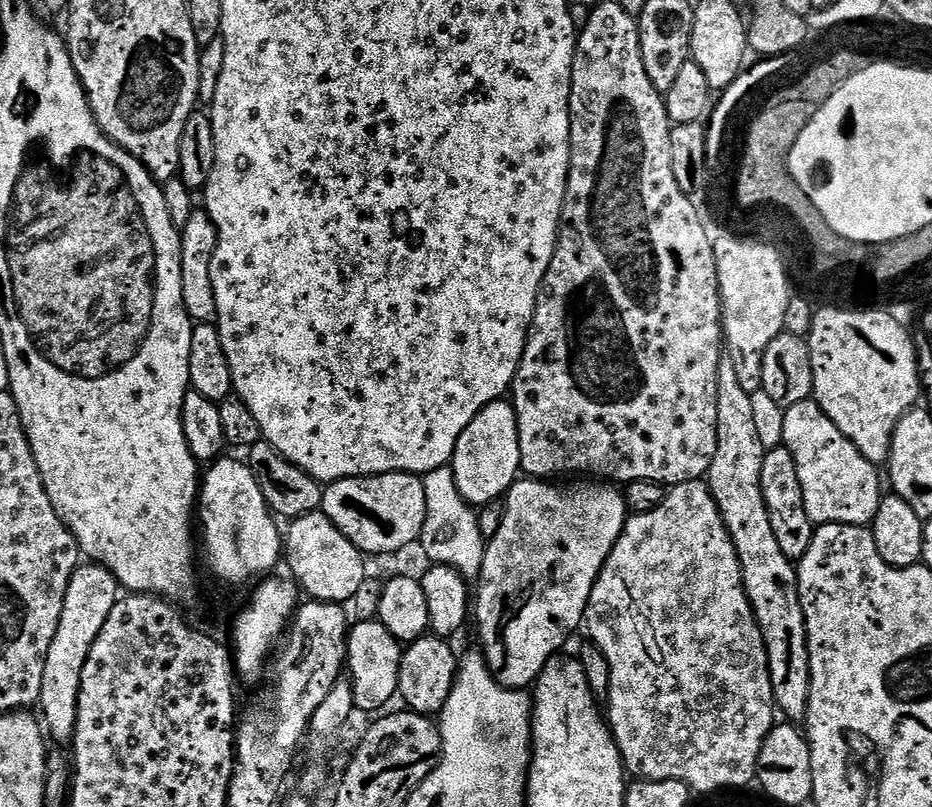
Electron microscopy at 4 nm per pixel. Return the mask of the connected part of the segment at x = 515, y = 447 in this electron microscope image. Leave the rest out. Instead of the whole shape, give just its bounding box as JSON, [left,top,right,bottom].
[466,398,521,504]

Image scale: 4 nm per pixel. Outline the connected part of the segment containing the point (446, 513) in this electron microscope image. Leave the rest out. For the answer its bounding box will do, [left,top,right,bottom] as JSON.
[422,467,486,578]

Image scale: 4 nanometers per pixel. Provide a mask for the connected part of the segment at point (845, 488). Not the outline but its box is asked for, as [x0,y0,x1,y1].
[784,399,882,526]

